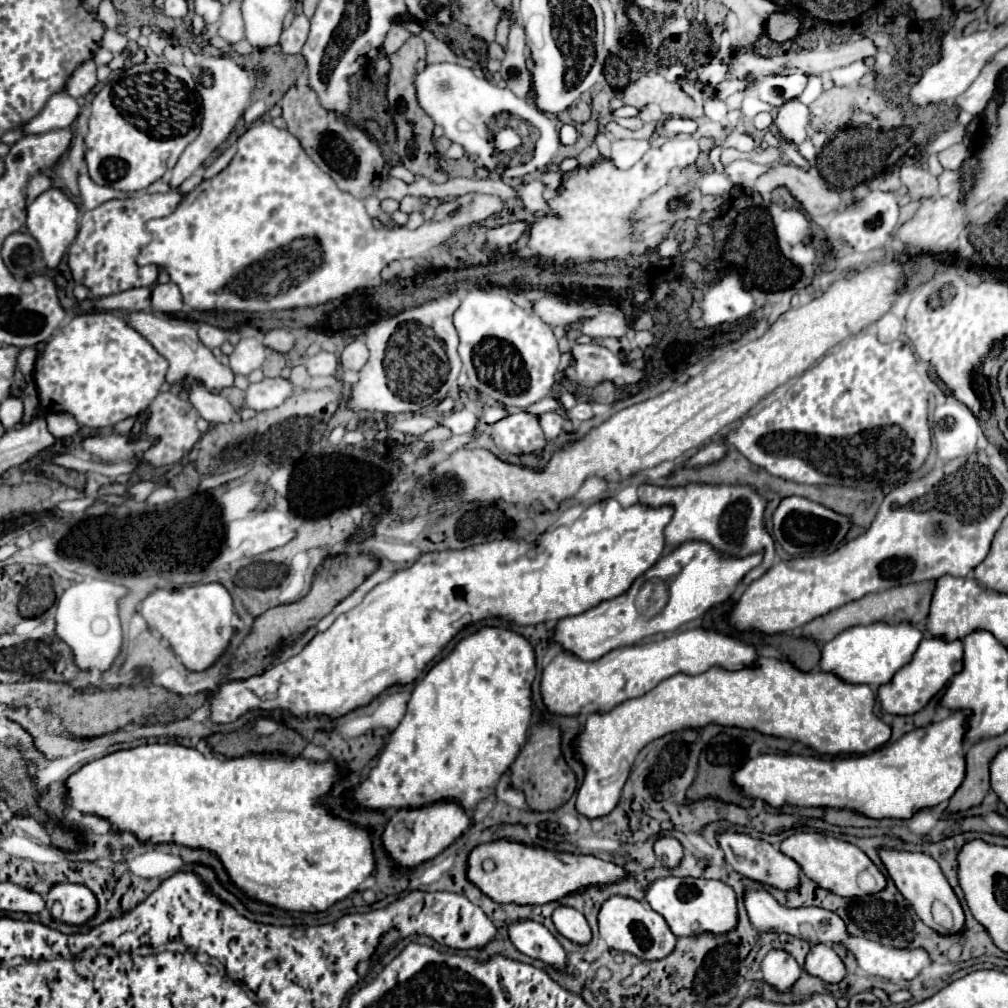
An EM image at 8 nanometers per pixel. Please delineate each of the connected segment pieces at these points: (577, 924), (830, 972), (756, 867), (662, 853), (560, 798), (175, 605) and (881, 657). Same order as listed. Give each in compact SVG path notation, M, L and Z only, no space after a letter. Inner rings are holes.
M560 906L554 910L552 914L552 922L556 926L556 930L568 938L570 942L576 944L588 944L592 940L592 932L590 926L584 918L584 914L580 914L578 910L572 910L568 906Z
M816 944L806 956L806 972L824 980L826 984L838 984L846 976L846 968L838 954L828 944Z
M722 832L718 836L720 848L724 850L726 862L744 878L750 878L754 882L760 882L764 886L772 886L778 890L798 890L800 886L800 866L784 856L778 848L774 848L772 844L764 842L764 840L756 840L750 838L748 834L738 834L738 832Z
M670 836L658 838L654 844L654 852L656 852L658 862L662 862L662 866L666 866L666 868L676 868L684 856L682 844Z
M544 722L532 728L528 744L522 748L518 758L510 766L510 786L520 790L526 798L526 804L534 812L548 812L560 808L576 790L576 776L568 768L560 752L560 730Z
M208 582L194 586L194 590L154 590L142 604L140 614L152 630L158 630L166 638L182 664L192 672L202 672L214 666L214 662L230 646L234 628L234 604L228 590L220 582Z
M874 622L868 626L854 626L838 634L834 640L826 642L820 652L820 670L838 676L848 684L866 684L866 686L882 686L892 680L892 676L910 662L916 652L922 632L908 622L902 624L886 624Z

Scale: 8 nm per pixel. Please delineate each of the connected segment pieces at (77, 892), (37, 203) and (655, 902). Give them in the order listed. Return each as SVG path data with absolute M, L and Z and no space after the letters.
M66 882L54 886L48 892L46 908L50 910L54 920L80 926L86 924L98 912L98 900L86 886Z
M50 188L44 194L40 194L30 206L28 206L28 220L26 220L28 232L36 238L36 242L42 248L42 256L46 266L52 270L60 264L66 248L72 244L72 240L78 234L78 208L72 200L66 198L64 192Z
M660 878L652 882L646 890L646 902L664 916L670 930L680 936L698 936L698 934L726 934L732 932L738 924L738 906L736 892L732 886L720 880L704 878Z

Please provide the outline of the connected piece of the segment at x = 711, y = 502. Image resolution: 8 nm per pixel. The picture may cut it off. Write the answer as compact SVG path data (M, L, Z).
M638 486L638 502L644 506L672 506L672 522L664 530L666 546L678 548L686 540L698 540L710 544L716 552L728 558L746 558L762 552L762 564L750 570L742 584L758 580L774 564L774 542L764 528L766 502L756 494L752 486L684 486L684 488L660 488L660 486Z

